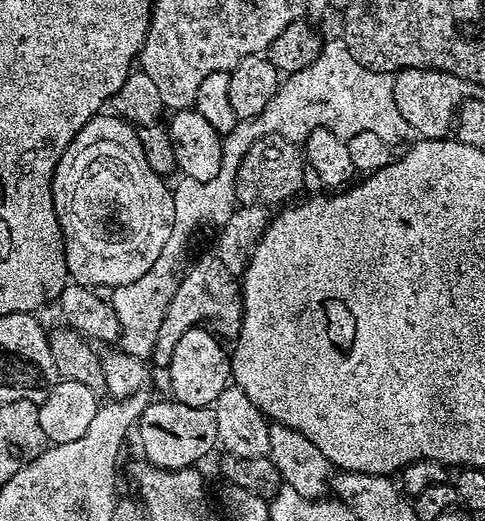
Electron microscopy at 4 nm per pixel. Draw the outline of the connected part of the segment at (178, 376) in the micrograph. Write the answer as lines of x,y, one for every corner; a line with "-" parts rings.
207,327
187,330
174,346
173,357
166,369
168,384
172,387
171,399
186,406
211,408
216,399
230,386
233,379
229,349
224,349
220,337

